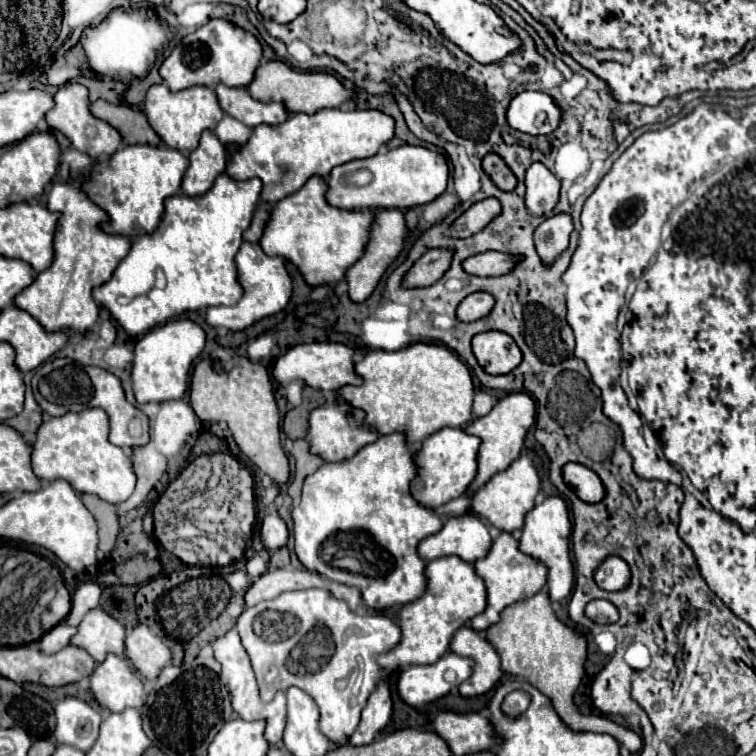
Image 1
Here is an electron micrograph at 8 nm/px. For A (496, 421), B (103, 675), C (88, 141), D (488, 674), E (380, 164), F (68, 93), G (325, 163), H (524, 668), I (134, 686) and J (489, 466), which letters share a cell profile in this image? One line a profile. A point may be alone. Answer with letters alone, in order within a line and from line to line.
A J
B I
C F
D
E
G
H

